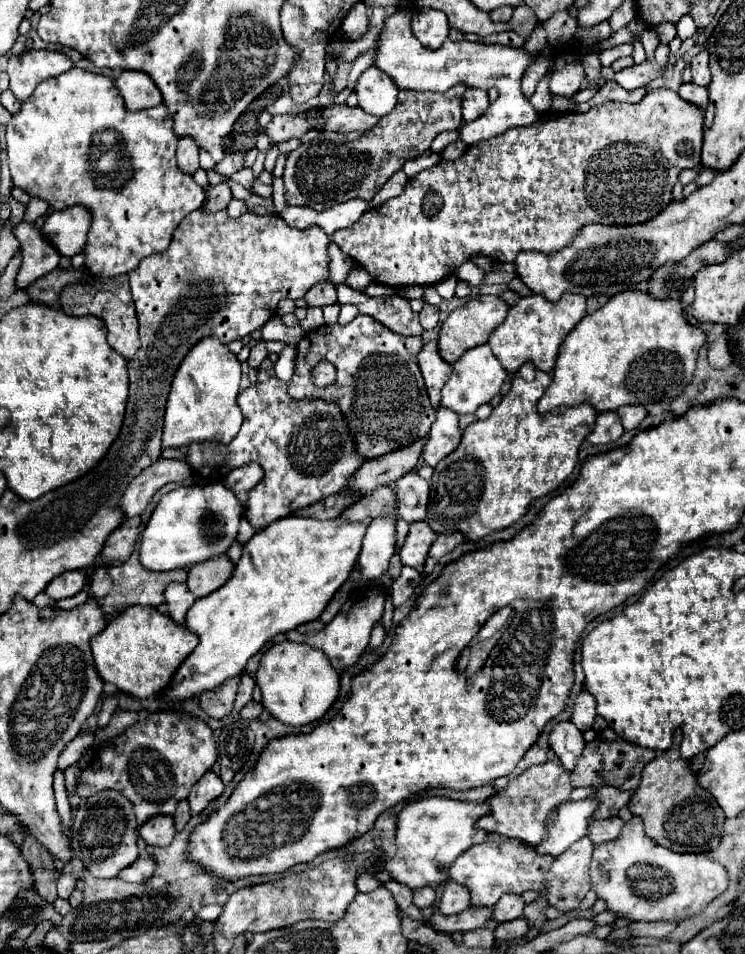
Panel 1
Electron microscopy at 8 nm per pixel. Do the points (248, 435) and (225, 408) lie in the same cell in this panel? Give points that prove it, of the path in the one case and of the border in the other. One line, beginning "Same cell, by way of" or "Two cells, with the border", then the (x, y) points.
Two cells, with the border (185, 450), (194, 443), (216, 442), (219, 444), (229, 444), (237, 436), (243, 423), (243, 415), (238, 405), (240, 391)

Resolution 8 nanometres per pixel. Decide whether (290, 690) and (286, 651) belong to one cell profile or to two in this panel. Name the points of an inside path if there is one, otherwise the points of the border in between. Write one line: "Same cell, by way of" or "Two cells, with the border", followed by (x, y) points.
Same cell, by way of (286, 670)

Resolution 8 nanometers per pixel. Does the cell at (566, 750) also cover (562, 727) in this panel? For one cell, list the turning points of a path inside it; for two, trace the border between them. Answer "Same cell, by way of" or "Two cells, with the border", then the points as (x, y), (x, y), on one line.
Same cell, by way of (562, 750)

